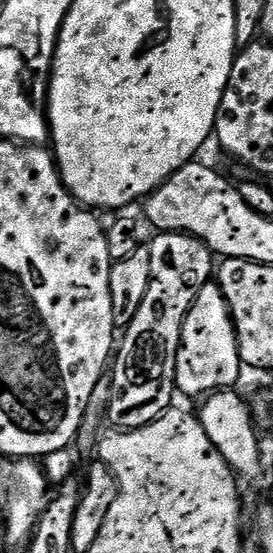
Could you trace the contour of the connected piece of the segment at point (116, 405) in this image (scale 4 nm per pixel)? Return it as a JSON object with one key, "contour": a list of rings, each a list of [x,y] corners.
{"contour":[[[161,231],[153,234],[153,236],[153,239],[147,244],[150,249],[150,285],[146,289],[146,297],[142,297],[142,305],[139,307],[138,313],[134,313],[134,321],[130,321],[130,325],[123,332],[122,338],[115,348],[114,362],[110,367],[112,396],[110,397],[110,405],[108,406],[107,422],[117,431],[142,429],[142,425],[150,425],[154,421],[158,421],[158,417],[162,417],[162,413],[166,413],[168,408],[173,406],[175,399],[172,398],[177,398],[178,395],[176,390],[176,362],[178,361],[178,349],[180,348],[180,338],[182,337],[182,325],[186,321],[186,313],[194,305],[198,293],[202,293],[202,289],[205,285],[213,282],[214,279],[214,263],[212,267],[214,256],[209,247],[207,247],[201,239],[194,237],[193,235],[183,235],[182,233],[174,233],[173,231]]]}

